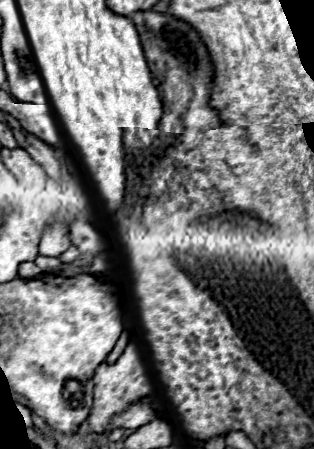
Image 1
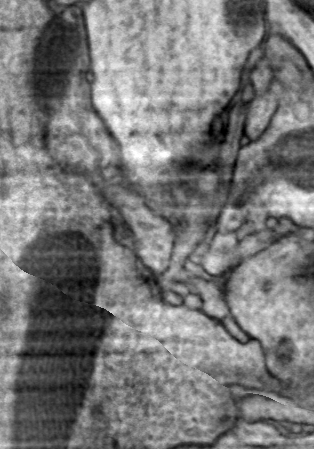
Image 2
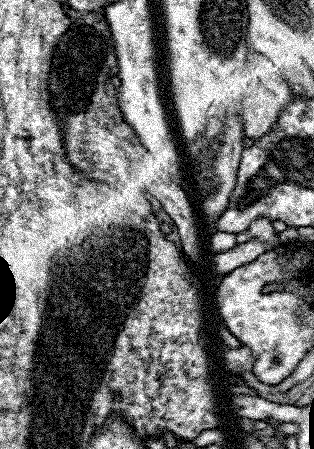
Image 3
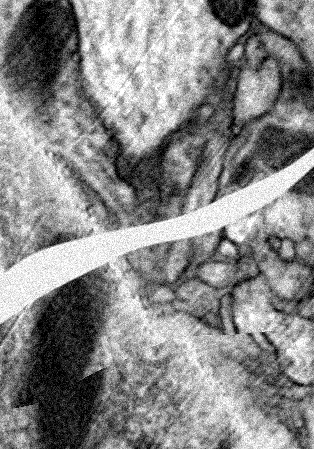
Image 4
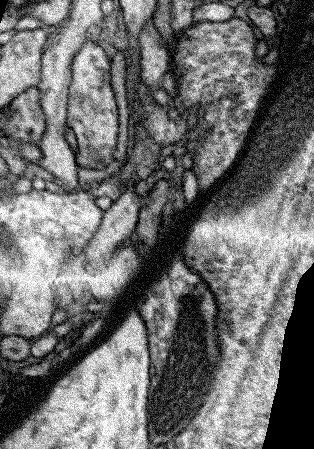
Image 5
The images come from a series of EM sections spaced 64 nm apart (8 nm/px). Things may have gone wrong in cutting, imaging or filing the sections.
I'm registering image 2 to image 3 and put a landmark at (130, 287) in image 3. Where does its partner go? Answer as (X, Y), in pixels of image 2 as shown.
(81, 293)

